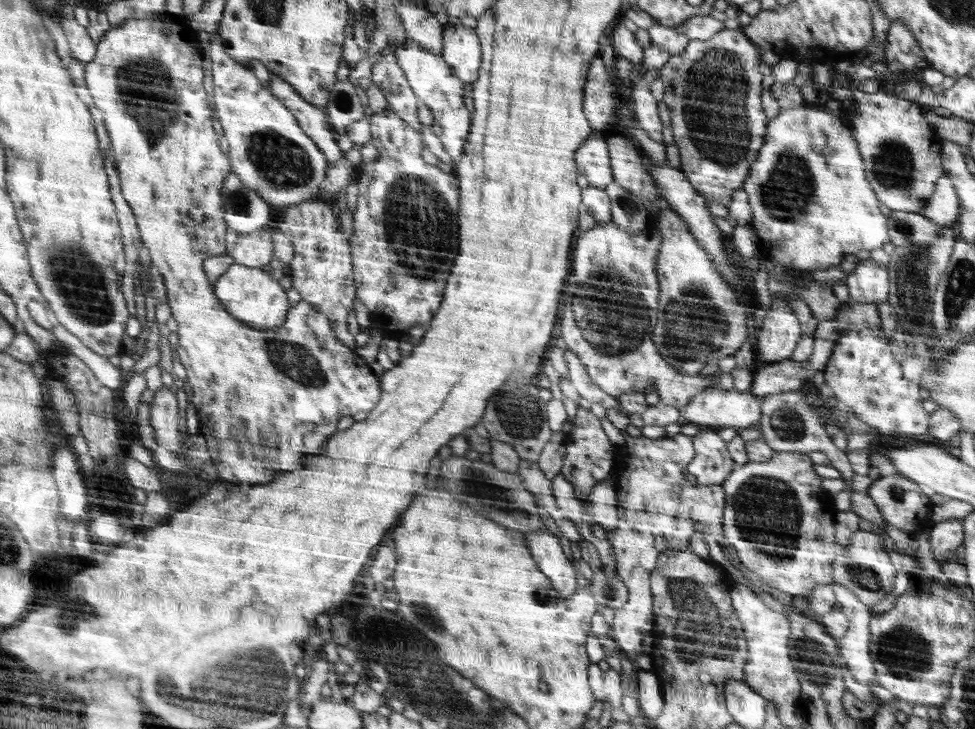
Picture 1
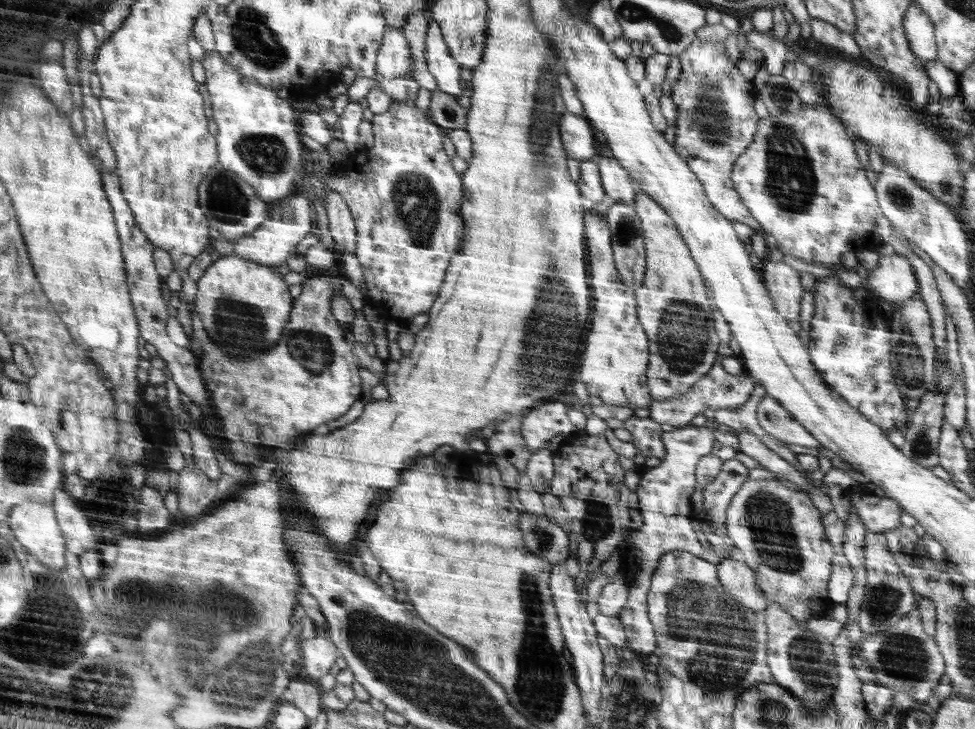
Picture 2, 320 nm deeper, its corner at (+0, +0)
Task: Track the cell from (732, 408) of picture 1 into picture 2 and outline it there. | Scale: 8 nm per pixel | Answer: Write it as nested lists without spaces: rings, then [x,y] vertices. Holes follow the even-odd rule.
[[[765,395],[757,404],[759,425],[774,438],[790,444],[817,448],[821,444],[775,398]]]

